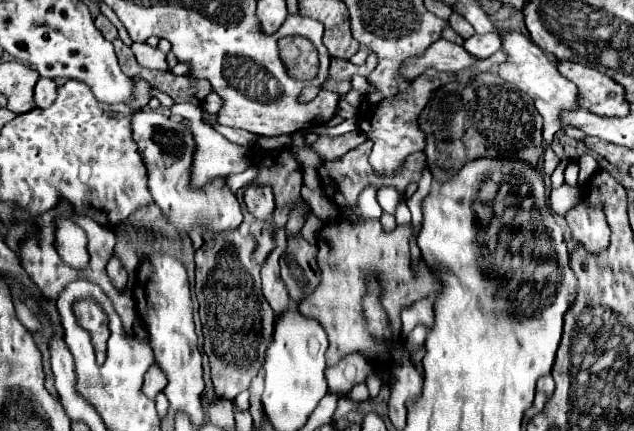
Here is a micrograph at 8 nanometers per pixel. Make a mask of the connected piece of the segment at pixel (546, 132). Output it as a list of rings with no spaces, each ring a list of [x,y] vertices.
[[[503,33],[503,49],[507,51],[507,61],[501,63],[499,67],[499,77],[507,79],[509,83],[515,83],[521,91],[525,91],[527,95],[533,97],[537,111],[543,117],[543,147],[551,149],[551,141],[553,135],[557,131],[565,131],[571,139],[583,141],[583,131],[579,131],[579,127],[563,127],[561,121],[561,113],[563,111],[579,111],[579,89],[575,87],[575,83],[571,83],[569,79],[565,79],[563,75],[559,75],[555,63],[551,61],[549,55],[543,53],[543,49],[539,49],[529,37],[521,35],[521,33]]]

